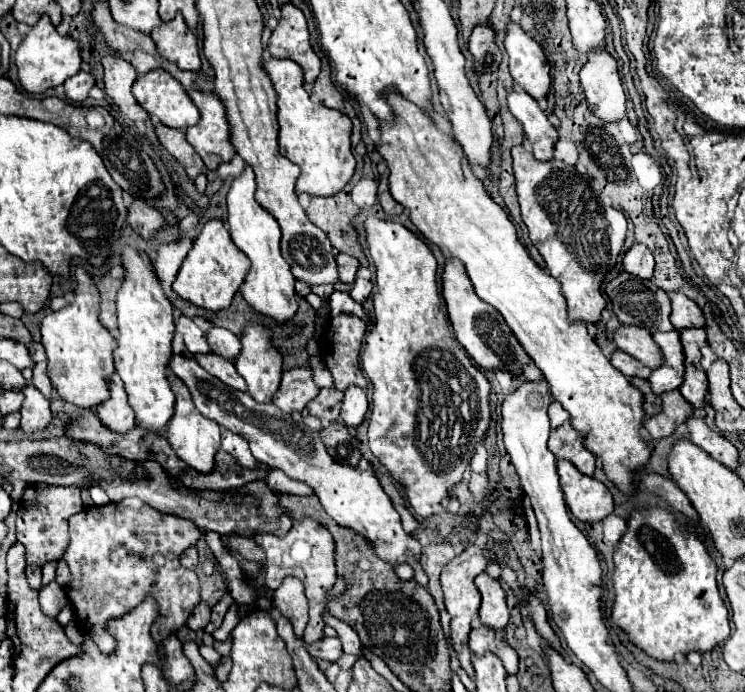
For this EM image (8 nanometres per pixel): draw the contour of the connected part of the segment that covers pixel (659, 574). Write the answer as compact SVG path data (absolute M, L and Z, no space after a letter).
M652 506L632 510L626 532L614 548L614 566L612 620L622 630L626 630L630 640L652 658L672 660L678 652L706 652L728 638L728 610L716 586L718 566L708 554L706 546L694 534L690 534L666 508Z

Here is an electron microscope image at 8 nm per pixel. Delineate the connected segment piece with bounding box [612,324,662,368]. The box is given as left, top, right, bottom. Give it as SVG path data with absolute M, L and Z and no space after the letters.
M622 324L616 332L614 338L616 346L624 352L628 352L630 356L634 356L636 360L640 360L642 364L646 364L648 368L660 366L660 350L656 346L656 342L652 340L650 330L644 330L640 326L626 326Z

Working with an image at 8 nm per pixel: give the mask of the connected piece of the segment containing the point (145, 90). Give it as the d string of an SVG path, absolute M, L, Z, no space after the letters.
M162 68L138 76L132 94L150 116L156 116L168 128L184 130L200 120L200 112L186 90Z

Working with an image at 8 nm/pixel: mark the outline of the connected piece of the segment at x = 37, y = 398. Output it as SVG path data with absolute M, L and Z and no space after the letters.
M26 386L26 390L22 390L22 392L24 392L26 400L20 410L20 414L22 414L20 428L26 434L46 430L46 426L52 422L52 412L50 412L48 400L34 386Z

